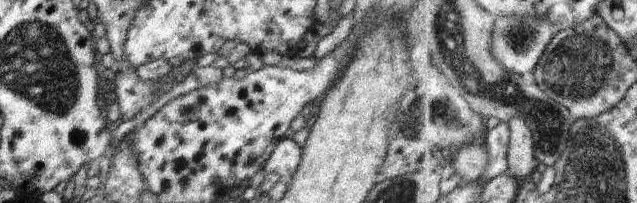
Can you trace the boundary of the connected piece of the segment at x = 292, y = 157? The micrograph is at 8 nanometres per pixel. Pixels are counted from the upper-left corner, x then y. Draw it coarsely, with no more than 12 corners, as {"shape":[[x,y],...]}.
{"shape":[[295,140],[278,142],[262,170],[293,175],[301,148]]}

